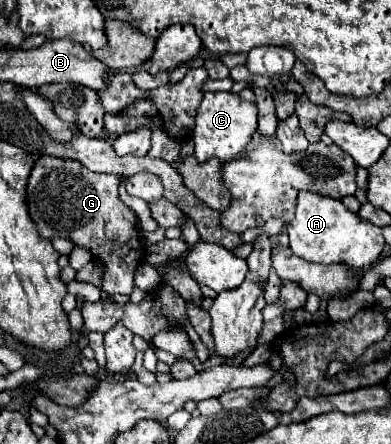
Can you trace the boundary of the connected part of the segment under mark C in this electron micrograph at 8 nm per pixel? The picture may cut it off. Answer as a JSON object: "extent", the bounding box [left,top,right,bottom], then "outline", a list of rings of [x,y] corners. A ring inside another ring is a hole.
{"extent":[192,91,258,161],"outline":[[[226,91],[204,93],[204,99],[198,107],[196,125],[192,129],[192,141],[196,143],[196,159],[198,161],[208,161],[212,157],[220,161],[234,159],[244,151],[244,147],[252,139],[252,133],[258,129],[256,121],[258,121],[256,103],[244,101],[238,95]]]}

